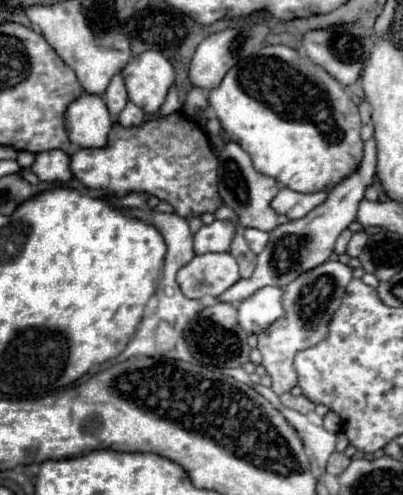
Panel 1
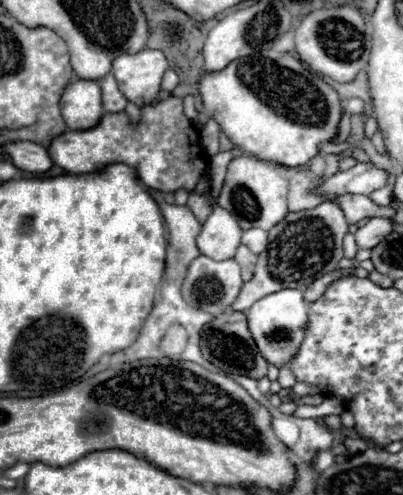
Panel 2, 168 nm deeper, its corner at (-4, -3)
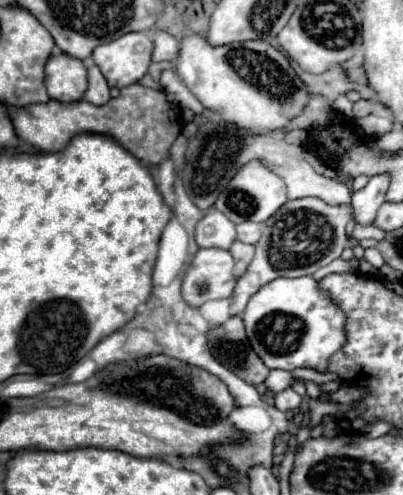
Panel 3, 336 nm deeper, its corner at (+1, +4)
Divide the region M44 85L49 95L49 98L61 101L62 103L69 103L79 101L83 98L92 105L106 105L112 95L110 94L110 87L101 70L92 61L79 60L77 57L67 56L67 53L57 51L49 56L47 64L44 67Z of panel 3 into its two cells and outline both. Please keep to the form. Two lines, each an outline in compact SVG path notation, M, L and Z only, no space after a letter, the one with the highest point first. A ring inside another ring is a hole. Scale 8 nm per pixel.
M57 51L44 67L44 85L49 98L69 103L79 101L87 90L86 61Z
M87 61L86 68L88 85L83 99L92 105L106 105L112 99L109 84L107 84L105 77L101 74L99 67L94 65L94 62Z

